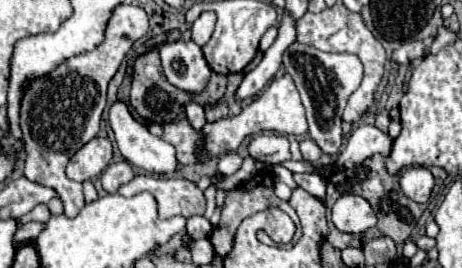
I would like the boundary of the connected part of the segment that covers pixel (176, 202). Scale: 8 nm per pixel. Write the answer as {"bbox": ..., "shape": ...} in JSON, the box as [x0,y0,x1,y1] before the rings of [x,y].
{"bbox":[119,175,205,219],"shape":[[[135,175],[129,183],[119,187],[119,195],[133,197],[137,193],[153,193],[159,205],[159,219],[169,219],[173,215],[193,217],[205,213],[203,191],[187,179]]]}

